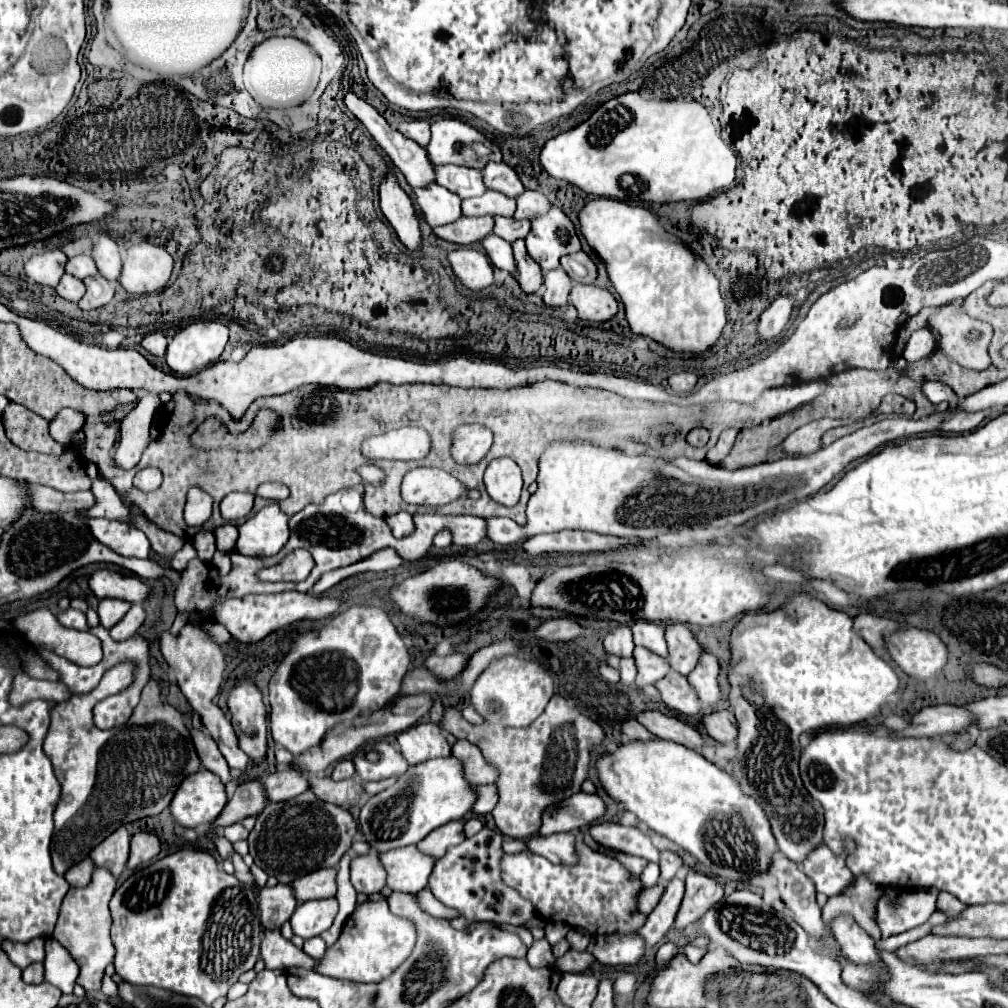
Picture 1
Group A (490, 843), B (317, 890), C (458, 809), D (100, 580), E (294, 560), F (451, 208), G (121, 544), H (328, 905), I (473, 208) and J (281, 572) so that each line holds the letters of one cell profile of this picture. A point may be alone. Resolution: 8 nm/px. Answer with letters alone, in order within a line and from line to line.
A
B
C
D
E J
F
G
H
I

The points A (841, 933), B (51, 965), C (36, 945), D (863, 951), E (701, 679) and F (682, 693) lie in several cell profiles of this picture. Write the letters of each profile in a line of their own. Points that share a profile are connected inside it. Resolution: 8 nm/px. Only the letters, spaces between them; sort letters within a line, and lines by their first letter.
A D
B
C
E
F

